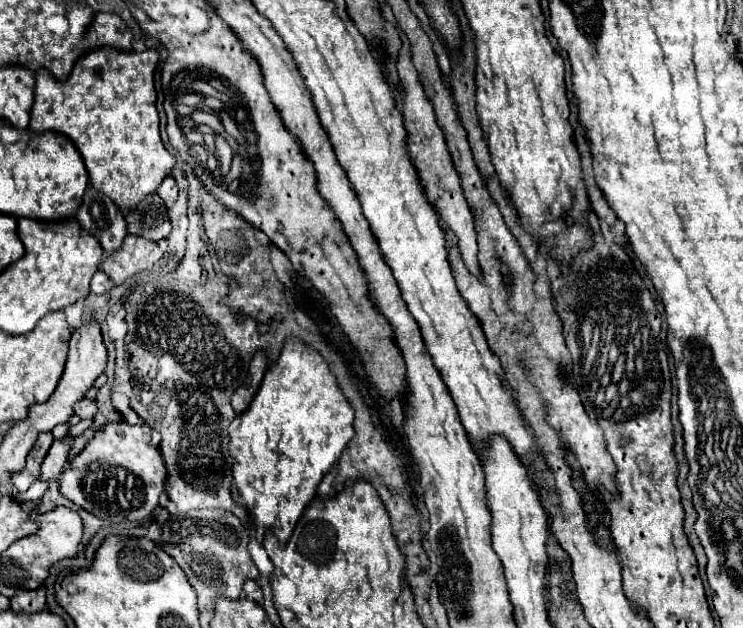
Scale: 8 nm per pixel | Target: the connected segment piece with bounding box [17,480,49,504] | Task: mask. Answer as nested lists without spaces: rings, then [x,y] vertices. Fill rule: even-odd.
[[[35,480],[35,484],[33,484],[27,492],[17,494],[17,498],[21,498],[21,500],[27,502],[27,504],[31,504],[33,500],[41,500],[41,496],[45,494],[47,488],[49,488],[49,482],[45,482],[45,480]]]

